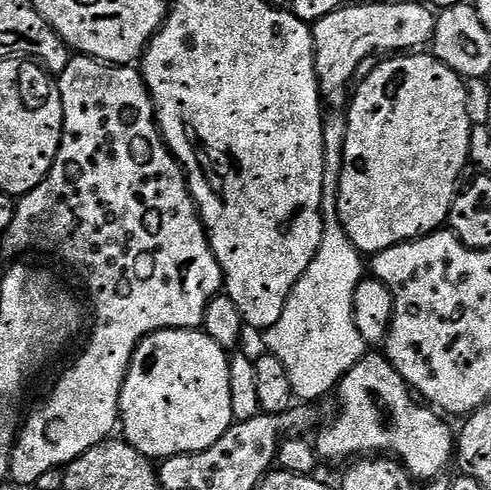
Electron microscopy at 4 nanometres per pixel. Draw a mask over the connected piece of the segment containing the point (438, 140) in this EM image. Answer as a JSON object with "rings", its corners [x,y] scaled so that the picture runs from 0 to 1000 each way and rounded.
{"rings":[[[802,110],[780,120],[786,122],[780,131],[766,133],[745,157],[743,153],[735,157],[737,173],[733,163],[727,178],[719,182],[717,202],[703,231],[705,288],[701,290],[701,339],[688,382],[688,443],[709,486],[717,486],[717,494],[739,518],[780,514],[809,498],[829,498],[833,490],[853,490],[874,473],[894,471],[914,451],[916,422],[937,390],[933,365],[939,363],[941,349],[953,343],[961,243],[957,245],[957,196],[949,190],[951,165],[931,155],[912,135],[904,135],[904,127],[896,127],[880,110],[851,112],[859,110]]]}

